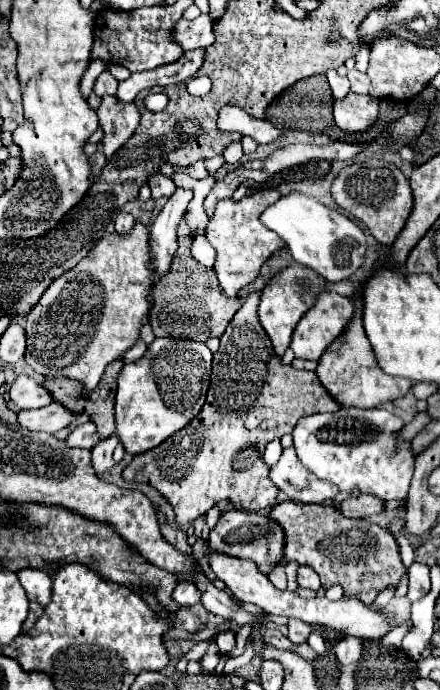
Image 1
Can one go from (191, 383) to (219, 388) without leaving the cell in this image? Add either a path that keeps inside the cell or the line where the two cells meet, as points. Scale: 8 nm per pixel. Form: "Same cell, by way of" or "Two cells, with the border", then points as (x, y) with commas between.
Two cells, with the border (173, 435), (184, 429), (186, 425), (189, 425), (192, 419), (200, 414), (205, 405), (211, 381), (213, 354)

